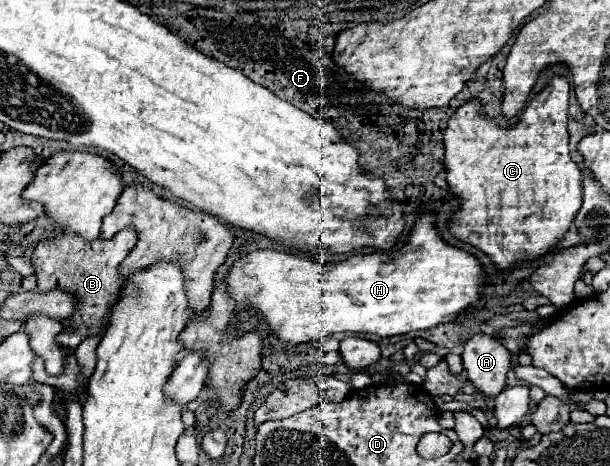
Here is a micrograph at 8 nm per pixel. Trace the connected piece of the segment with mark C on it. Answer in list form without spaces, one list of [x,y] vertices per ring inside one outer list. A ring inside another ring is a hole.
[[[554,76],[554,80],[528,102],[522,118],[510,130],[488,120],[480,112],[480,102],[470,100],[454,112],[444,132],[446,182],[458,200],[458,210],[450,216],[448,230],[454,238],[490,256],[498,272],[510,272],[518,262],[538,260],[550,252],[562,250],[562,240],[582,206],[582,172],[578,164],[572,162],[566,132],[568,90],[566,78]]]

